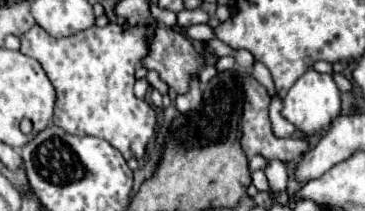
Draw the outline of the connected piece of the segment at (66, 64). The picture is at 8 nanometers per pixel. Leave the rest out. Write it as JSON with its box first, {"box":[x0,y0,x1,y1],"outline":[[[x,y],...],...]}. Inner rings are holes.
{"box":[20,23,156,159],"outline":[[[108,23],[106,27],[90,27],[70,37],[50,37],[42,27],[34,25],[20,37],[20,51],[28,57],[34,57],[42,69],[46,71],[50,83],[56,89],[56,107],[54,107],[54,123],[72,135],[94,135],[106,139],[112,147],[116,147],[124,159],[136,157],[142,159],[146,153],[148,141],[154,137],[156,129],[156,111],[144,99],[136,99],[134,87],[134,71],[142,65],[142,57],[148,53],[148,45],[154,37],[154,25],[118,25]]]}

